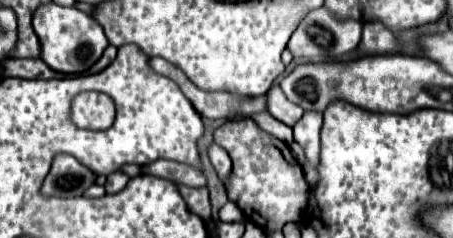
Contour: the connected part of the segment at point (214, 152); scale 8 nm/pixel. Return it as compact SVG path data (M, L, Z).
M211 144L207 154L209 154L209 160L211 160L213 168L217 170L219 178L225 180L229 176L229 172L231 172L231 158L229 158L229 154L221 146L217 146L217 144Z

